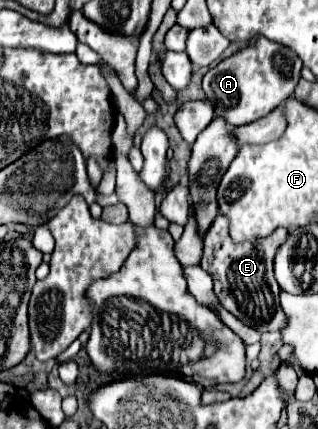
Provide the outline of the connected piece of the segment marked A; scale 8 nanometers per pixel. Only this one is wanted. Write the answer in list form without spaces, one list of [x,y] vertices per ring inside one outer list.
[[[259,36],[251,42],[251,48],[245,48],[211,68],[203,76],[203,92],[215,108],[215,116],[221,116],[231,126],[245,126],[273,112],[293,96],[301,66],[301,60],[289,48]]]

